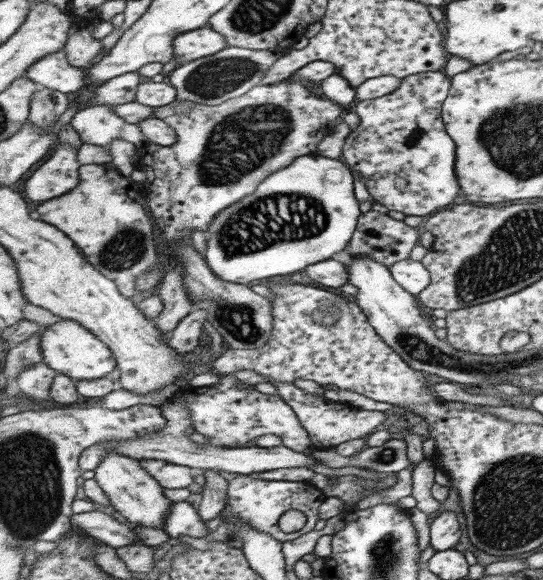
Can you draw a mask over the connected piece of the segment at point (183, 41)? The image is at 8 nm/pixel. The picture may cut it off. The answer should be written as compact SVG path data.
M202 27L202 29L188 31L175 37L174 43L174 61L164 63L162 74L164 83L169 83L169 74L171 74L178 66L187 64L188 62L214 55L222 49L228 47L226 36L214 30L214 28Z

